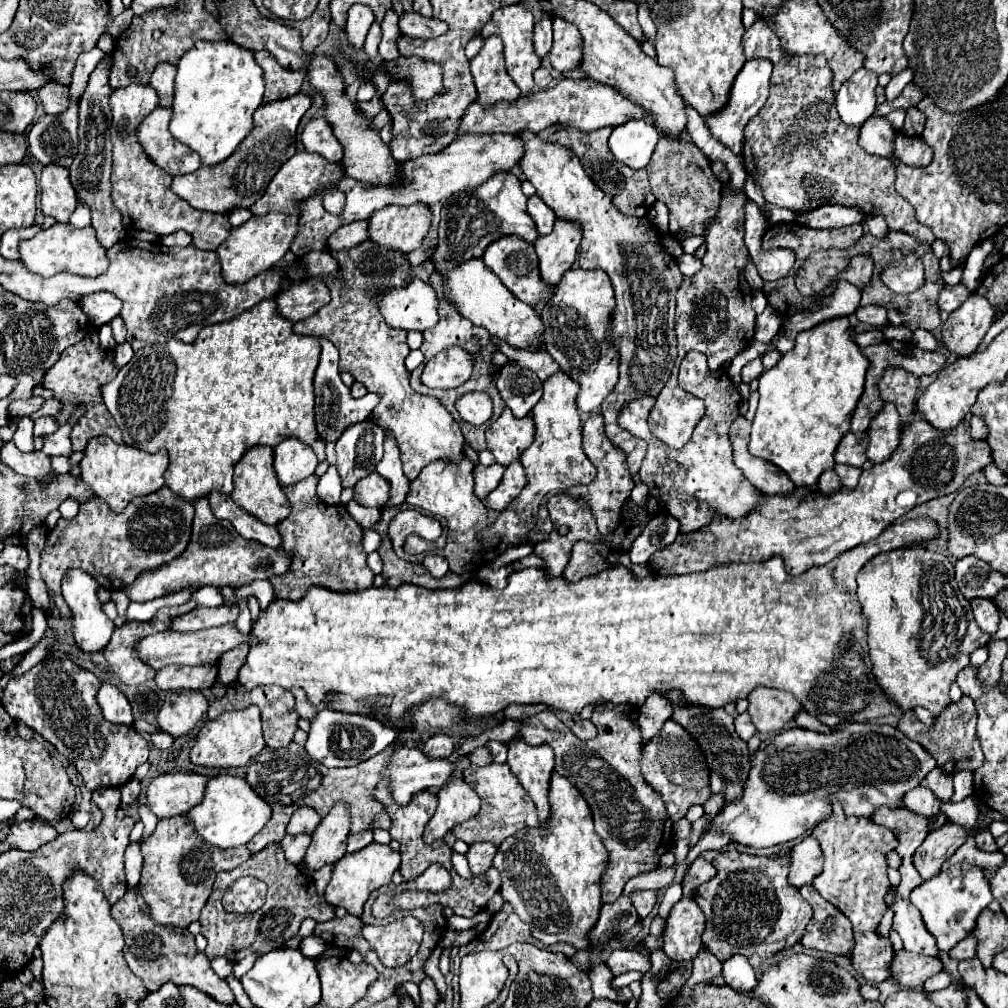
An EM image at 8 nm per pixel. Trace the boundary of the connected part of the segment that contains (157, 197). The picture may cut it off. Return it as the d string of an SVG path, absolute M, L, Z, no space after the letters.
M130 84L126 88L112 90L112 144L114 144L114 164L112 164L112 200L116 208L124 214L124 226L128 230L148 230L158 236L168 236L178 230L186 230L192 236L192 244L200 250L216 250L224 238L228 238L232 226L226 214L208 214L192 208L188 202L178 198L170 190L172 176L162 168L152 164L148 156L140 150L136 140L136 128L140 122L158 106L158 96L150 86Z

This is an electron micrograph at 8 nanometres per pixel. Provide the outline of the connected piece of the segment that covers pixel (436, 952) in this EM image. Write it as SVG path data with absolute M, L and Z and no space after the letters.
M437 946L431 953L430 957L425 963L424 970L425 973L432 978L434 983L436 984L441 1000L445 1001L445 993L447 989L447 985L445 982L445 977L442 975L440 969L439 969L439 960L442 954L442 948L440 946Z

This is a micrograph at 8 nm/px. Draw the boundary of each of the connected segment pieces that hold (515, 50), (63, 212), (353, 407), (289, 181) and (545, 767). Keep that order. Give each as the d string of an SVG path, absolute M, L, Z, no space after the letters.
M512 4L512 6L506 6L506 8L498 8L492 14L490 22L480 32L482 38L488 38L488 36L500 36L502 38L506 70L508 70L510 78L516 82L516 86L522 90L522 94L530 94L532 92L532 88L534 88L532 74L540 66L540 58L534 52L534 42L532 42L532 28L534 28L534 24L536 24L536 20L534 20L530 10L526 10L520 4Z
M48 164L40 176L40 208L44 216L52 216L66 224L76 208L76 192L70 184L68 168Z
M320 338L322 344L322 356L320 356L320 364L316 370L316 378L314 378L314 392L316 392L316 430L318 436L322 438L322 442L336 442L342 432L358 422L364 422L370 418L372 408L380 402L378 394L366 394L364 400L354 400L350 394L350 388L342 384L340 380L340 370L338 370L338 350L332 342L328 342L326 338Z
M298 152L294 154L288 162L282 164L282 168L276 172L276 176L272 178L272 182L268 184L264 196L250 206L252 214L266 214L266 212L284 212L284 214L298 214L298 206L296 202L310 198L312 194L316 194L318 190L326 190L324 194L324 206L328 212L332 214L340 214L340 210L344 208L344 194L334 190L332 184L338 182L344 176L344 164L342 162L328 162L324 156L316 154L316 152Z
M516 740L508 746L508 764L512 772L520 778L522 786L528 790L530 798L536 802L538 820L544 828L550 818L548 786L554 770L554 754L550 746L528 746Z

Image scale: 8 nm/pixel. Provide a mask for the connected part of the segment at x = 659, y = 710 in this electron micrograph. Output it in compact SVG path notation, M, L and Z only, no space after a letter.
M652 694L644 706L640 708L640 718L638 718L638 724L640 724L640 730L642 730L642 736L646 740L654 738L664 722L670 718L670 710L668 710L668 700L660 694Z

